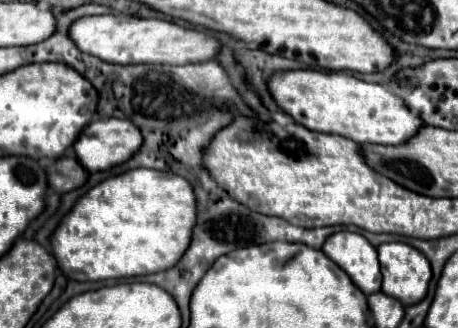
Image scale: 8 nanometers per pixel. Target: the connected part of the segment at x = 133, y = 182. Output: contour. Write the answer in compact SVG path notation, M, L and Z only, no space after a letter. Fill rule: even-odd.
M135 168L105 178L89 192L85 192L75 202L75 208L61 218L61 224L49 236L49 244L57 272L61 272L69 280L99 282L111 278L143 276L167 270L183 256L191 240L193 224L195 224L195 194L185 178L179 178L173 172Z

